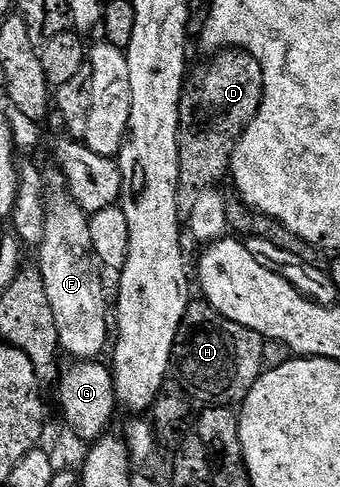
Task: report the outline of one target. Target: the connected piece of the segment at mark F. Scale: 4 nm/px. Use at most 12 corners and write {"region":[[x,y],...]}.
{"region":[[48,175],[36,265],[61,350],[97,360],[111,338],[89,215]]}

